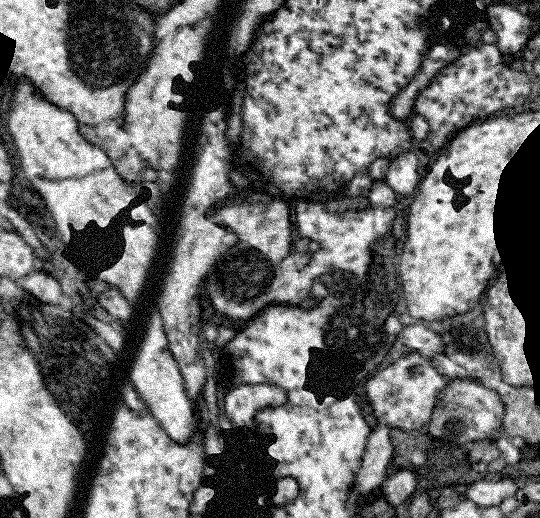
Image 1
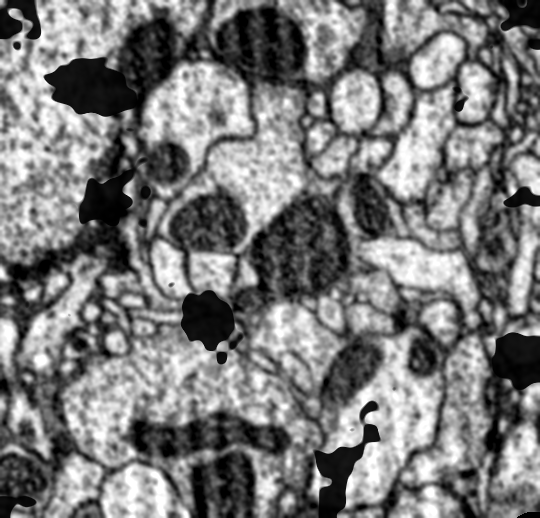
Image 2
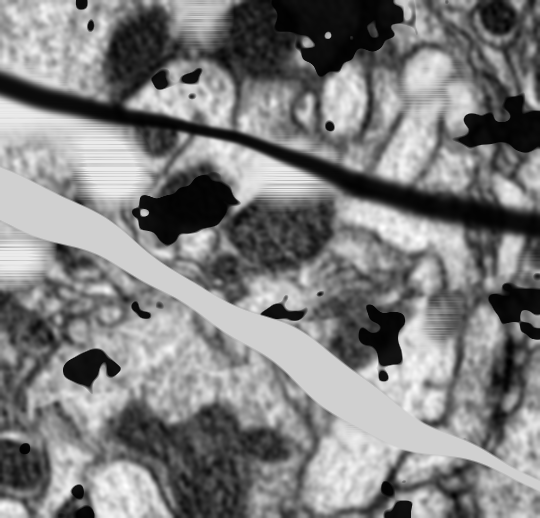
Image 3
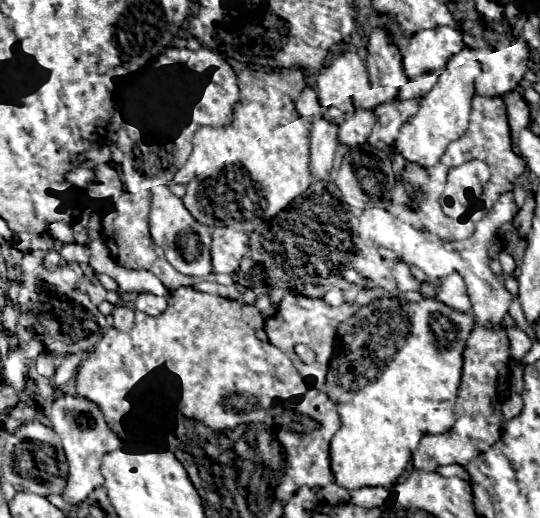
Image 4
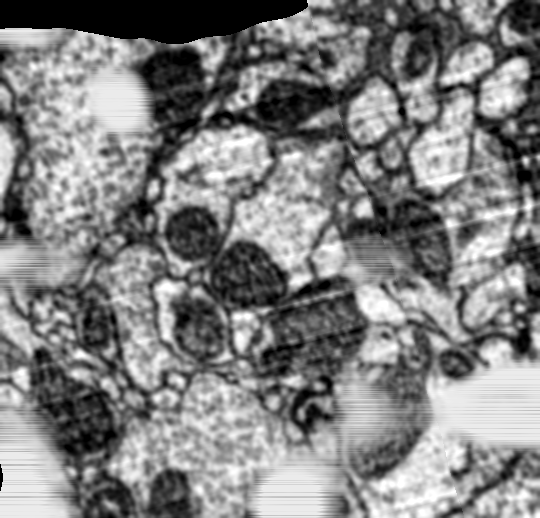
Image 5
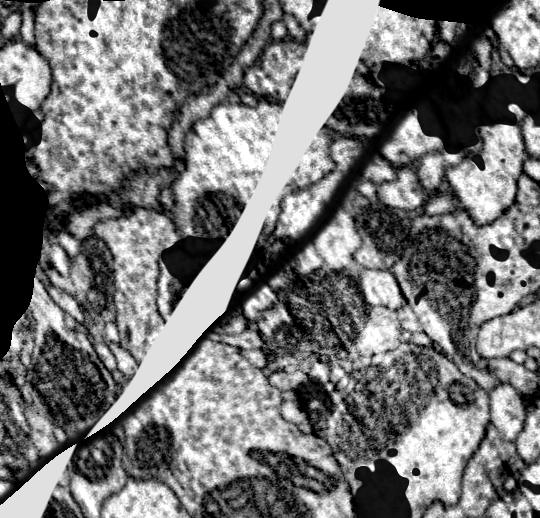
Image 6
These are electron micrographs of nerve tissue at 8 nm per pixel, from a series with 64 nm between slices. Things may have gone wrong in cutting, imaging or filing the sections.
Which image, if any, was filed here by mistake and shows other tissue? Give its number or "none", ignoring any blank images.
1

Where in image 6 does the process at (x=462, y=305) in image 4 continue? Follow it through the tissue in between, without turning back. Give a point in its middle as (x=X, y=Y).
(x=529, y=327)

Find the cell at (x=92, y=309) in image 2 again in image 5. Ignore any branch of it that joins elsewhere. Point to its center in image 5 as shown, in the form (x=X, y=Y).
(x=107, y=384)

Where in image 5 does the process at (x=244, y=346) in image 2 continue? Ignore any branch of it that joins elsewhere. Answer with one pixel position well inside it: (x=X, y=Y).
(x=272, y=400)

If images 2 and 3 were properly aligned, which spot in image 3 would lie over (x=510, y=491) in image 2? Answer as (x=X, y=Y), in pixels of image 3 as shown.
(x=507, y=486)

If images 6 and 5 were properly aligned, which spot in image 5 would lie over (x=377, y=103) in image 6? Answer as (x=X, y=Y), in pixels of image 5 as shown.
(x=310, y=90)

